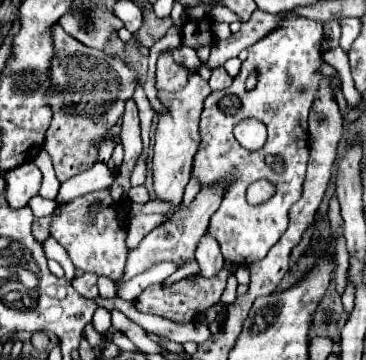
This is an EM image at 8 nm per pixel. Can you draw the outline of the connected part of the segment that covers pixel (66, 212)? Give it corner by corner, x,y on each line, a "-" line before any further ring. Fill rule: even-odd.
100,189
78,199
72,199
62,205
60,213
50,223
50,235
68,251
76,269
90,271
96,275
106,275
112,281
118,281
124,275
124,265
128,259
128,199
122,203
114,203
110,197
110,189
-
98,203
96,209
92,205

